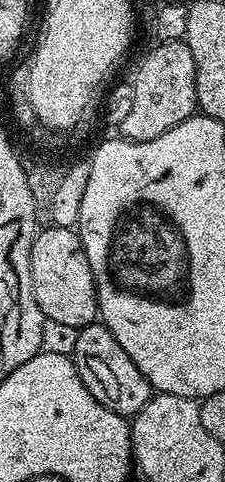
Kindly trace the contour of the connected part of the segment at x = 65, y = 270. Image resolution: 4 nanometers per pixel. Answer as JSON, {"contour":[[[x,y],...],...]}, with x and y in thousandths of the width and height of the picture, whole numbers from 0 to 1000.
{"contour":[[[213,467],[213,477],[178,475],[138,508],[138,587],[164,639],[182,639],[204,664],[258,664],[271,672],[324,672],[342,678],[387,676],[427,666],[440,624],[422,604],[422,575],[396,556],[396,539],[369,521],[347,483],[311,469]]]}

